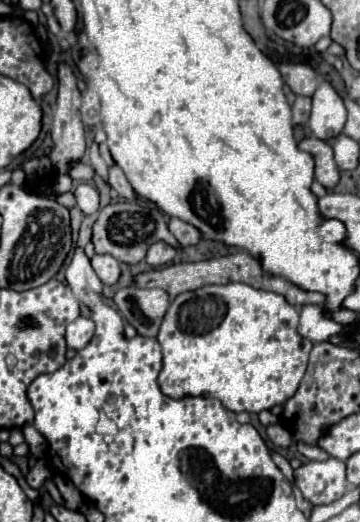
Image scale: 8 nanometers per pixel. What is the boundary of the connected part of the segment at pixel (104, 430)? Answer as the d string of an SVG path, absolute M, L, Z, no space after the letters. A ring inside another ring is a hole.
M100 410L100 418L96 422L96 432L100 436L112 436L116 442L118 442L118 424L112 422L102 410Z

